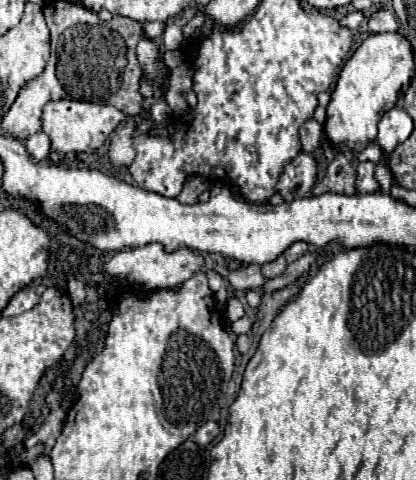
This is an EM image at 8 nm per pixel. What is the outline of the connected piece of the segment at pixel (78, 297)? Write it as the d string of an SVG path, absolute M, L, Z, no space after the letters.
M71 279L67 282L71 288L71 300L74 307L78 307L84 303L86 297L85 284L79 280Z

